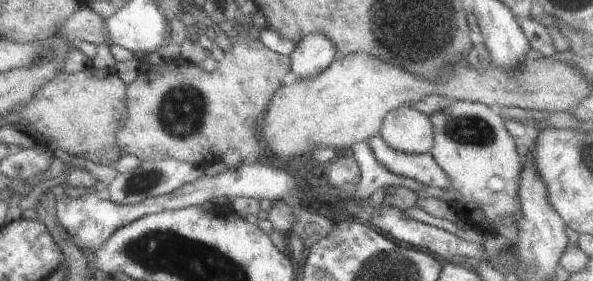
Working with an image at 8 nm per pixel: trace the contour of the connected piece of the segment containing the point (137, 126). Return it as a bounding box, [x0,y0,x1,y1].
[115,36,297,167]

